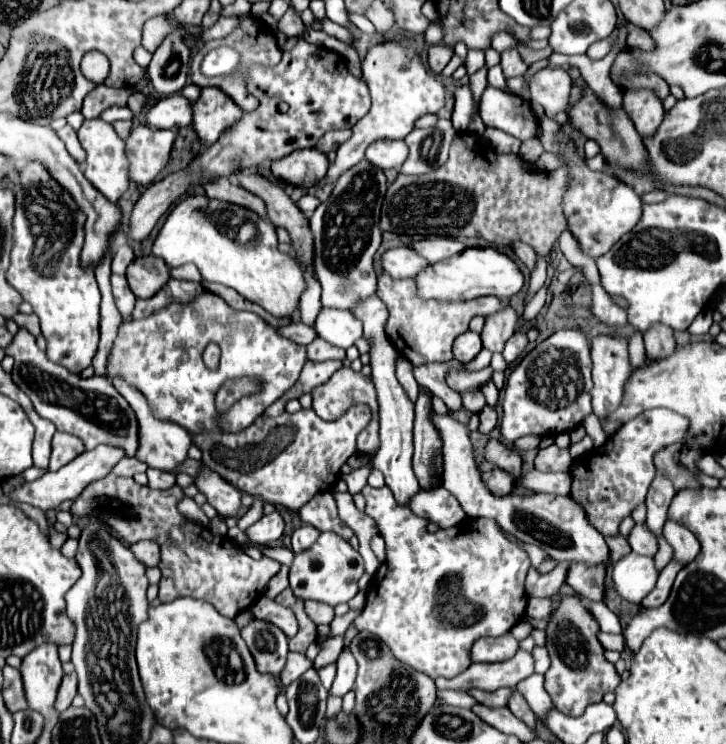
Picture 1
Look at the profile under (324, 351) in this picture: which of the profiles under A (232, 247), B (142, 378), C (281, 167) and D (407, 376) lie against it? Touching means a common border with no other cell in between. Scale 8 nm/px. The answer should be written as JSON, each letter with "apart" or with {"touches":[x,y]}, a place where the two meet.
{"A":"apart","B":{"touches":[306,352]},"C":"apart","D":"apart"}

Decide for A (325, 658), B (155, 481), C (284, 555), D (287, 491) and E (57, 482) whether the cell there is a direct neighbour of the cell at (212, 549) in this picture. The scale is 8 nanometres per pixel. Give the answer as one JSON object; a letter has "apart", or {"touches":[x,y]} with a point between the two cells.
{"A":"apart","B":{"touches":[160,489]},"C":{"touches":[272,558]},"D":"apart","E":{"touches":[91,482]}}

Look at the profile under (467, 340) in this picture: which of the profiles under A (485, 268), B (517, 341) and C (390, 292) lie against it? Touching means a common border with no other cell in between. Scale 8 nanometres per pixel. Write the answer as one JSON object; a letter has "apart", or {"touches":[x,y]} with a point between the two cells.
{"A":"apart","B":"apart","C":{"touches":[454,340]}}

